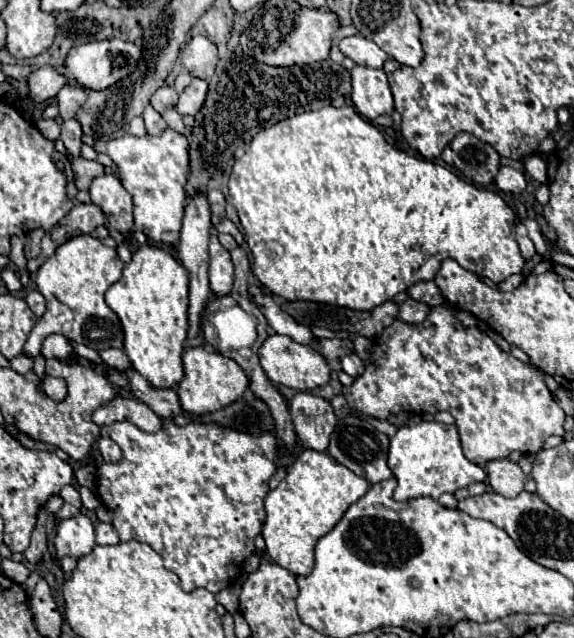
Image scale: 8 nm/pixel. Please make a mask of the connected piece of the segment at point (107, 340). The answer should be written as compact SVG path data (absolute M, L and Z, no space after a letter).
M78 235L62 243L52 257L36 273L38 291L46 297L46 313L30 331L28 341L24 345L24 353L36 357L40 353L42 341L50 333L60 333L70 341L92 347L94 351L102 349L122 349L124 347L124 331L120 327L118 315L106 305L104 293L116 283L122 275L124 261L120 261L116 249L106 247L92 235Z

